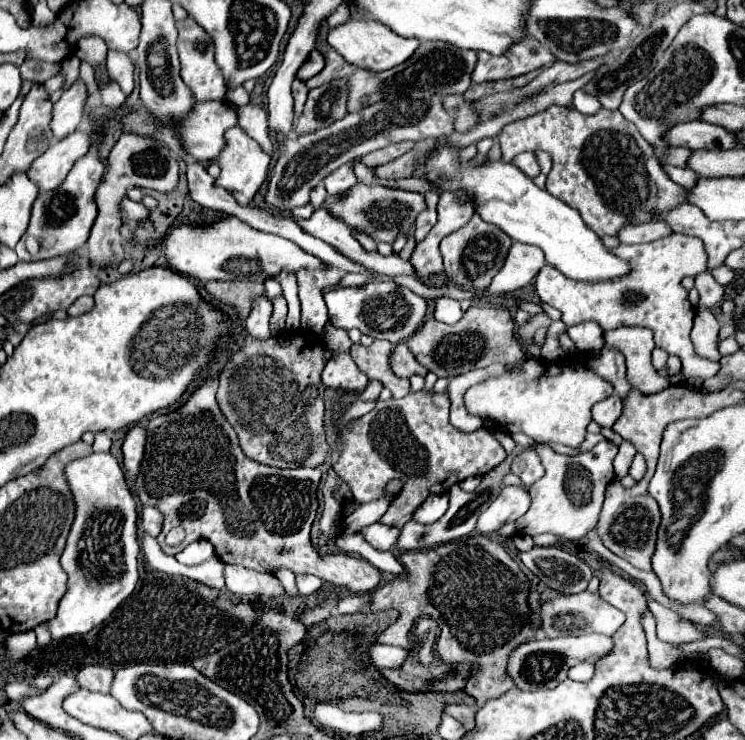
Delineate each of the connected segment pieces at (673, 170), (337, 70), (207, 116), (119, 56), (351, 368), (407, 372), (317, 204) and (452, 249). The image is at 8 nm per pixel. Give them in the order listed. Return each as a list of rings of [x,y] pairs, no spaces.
[[[666,165],[664,171],[668,173],[668,177],[670,177],[674,183],[678,183],[678,185],[682,185],[682,187],[686,187],[686,189],[694,187],[694,183],[698,183],[698,179],[700,179],[700,175],[698,175],[696,171],[692,171],[692,169],[680,169],[680,167]]]
[[[330,49],[330,51],[326,53],[326,67],[324,67],[316,77],[308,79],[308,81],[306,81],[306,87],[308,87],[308,89],[322,87],[322,85],[326,85],[326,83],[330,83],[330,81],[334,81],[334,79],[344,79],[344,77],[352,75],[354,71],[356,71],[354,65],[346,63],[346,61],[342,59],[342,55],[338,55],[334,49]]]
[[[224,101],[196,103],[192,113],[178,125],[178,135],[186,151],[198,161],[212,161],[226,147],[226,129],[238,123],[236,109]]]
[[[108,51],[108,55],[106,55],[106,67],[108,67],[110,75],[118,81],[118,85],[122,87],[122,91],[126,95],[130,95],[132,87],[134,87],[134,79],[132,79],[134,65],[132,65],[130,57],[124,55],[124,53],[118,53],[118,51]]]
[[[334,353],[321,375],[322,382],[335,390],[361,393],[369,383],[368,377],[358,371],[348,353]]]
[[[398,343],[390,355],[390,367],[392,371],[402,377],[402,379],[410,379],[412,375],[422,375],[426,377],[426,367],[422,367],[414,355],[410,353],[410,349],[406,347],[406,343]]]
[[[320,183],[320,185],[312,191],[312,195],[310,195],[310,203],[312,203],[314,209],[320,209],[320,207],[326,205],[326,201],[328,201],[328,193],[326,193],[324,185]]]
[[[478,213],[472,215],[472,219],[466,223],[466,227],[460,227],[458,231],[446,235],[440,243],[440,251],[442,251],[442,257],[444,257],[444,273],[454,281],[454,283],[460,283],[460,285],[474,285],[474,287],[488,287],[492,277],[502,269],[502,263],[512,247],[512,239],[498,227],[494,227],[492,223],[486,223]]]

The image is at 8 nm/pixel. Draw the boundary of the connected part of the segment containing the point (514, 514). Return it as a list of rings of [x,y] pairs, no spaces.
[[[504,487],[496,501],[480,515],[476,523],[476,533],[490,535],[504,527],[506,523],[514,523],[522,517],[530,507],[530,495],[522,487]]]

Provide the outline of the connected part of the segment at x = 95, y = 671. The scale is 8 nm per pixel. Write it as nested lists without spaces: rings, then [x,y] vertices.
[[[90,665],[84,667],[76,673],[76,679],[80,683],[80,687],[86,687],[88,691],[98,691],[98,693],[108,693],[112,679],[114,679],[114,671],[102,665]]]

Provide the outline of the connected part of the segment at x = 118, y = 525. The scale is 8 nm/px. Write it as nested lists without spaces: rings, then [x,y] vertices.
[[[94,453],[66,467],[76,501],[76,519],[62,553],[62,569],[68,573],[68,593],[56,617],[48,623],[52,639],[84,635],[102,625],[128,599],[138,583],[138,513],[118,461],[110,453]]]

